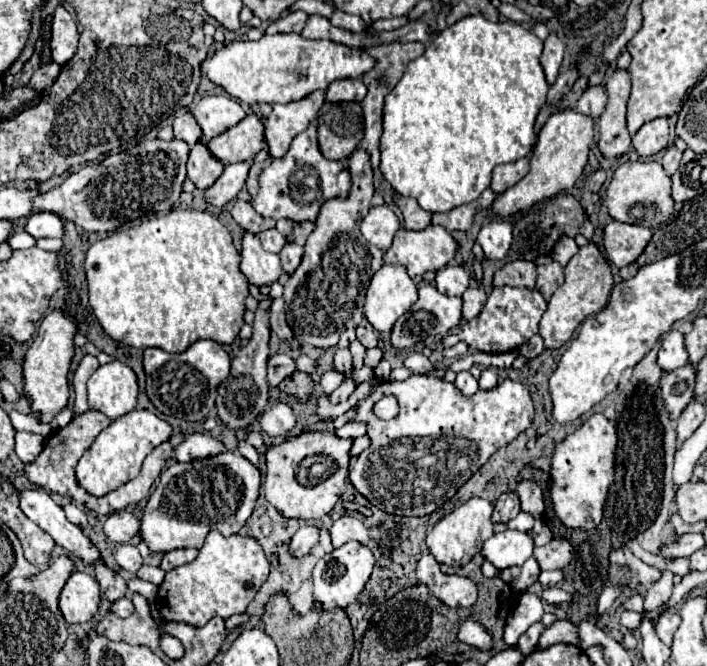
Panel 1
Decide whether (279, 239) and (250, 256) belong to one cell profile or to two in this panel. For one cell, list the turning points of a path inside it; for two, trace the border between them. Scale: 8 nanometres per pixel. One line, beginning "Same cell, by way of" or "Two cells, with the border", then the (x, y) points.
Two cells, with the border (258, 233), (258, 237), (260, 238), (263, 248), (267, 250), (267, 252), (272, 252), (273, 254), (279, 255)

